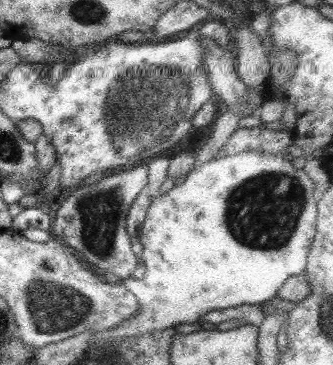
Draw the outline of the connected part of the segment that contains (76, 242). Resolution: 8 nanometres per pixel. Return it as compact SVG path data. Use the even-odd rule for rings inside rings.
M141 164L103 174L96 183L80 181L76 187L62 191L55 220L49 229L52 238L71 248L85 265L104 269L127 282L139 258L130 250L126 214L132 200L144 190L146 180L147 166Z

